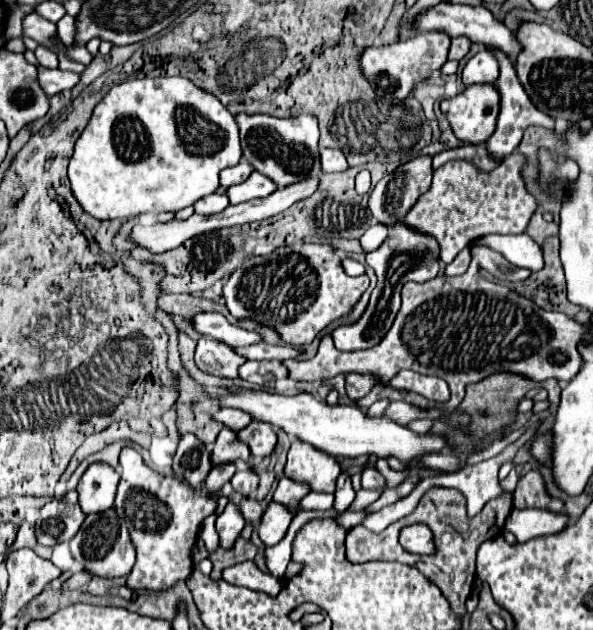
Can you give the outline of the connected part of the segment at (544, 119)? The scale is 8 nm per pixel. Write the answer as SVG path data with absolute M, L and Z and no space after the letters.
M489 48L489 52L499 60L499 78L497 78L497 90L501 94L501 112L499 112L499 118L497 118L497 128L493 132L493 136L487 140L487 148L493 156L497 158L505 158L507 154L511 154L517 144L521 142L521 136L525 132L527 126L533 126L533 124L539 124L539 126L545 126L545 128L553 128L553 120L543 114L533 102L531 98L527 96L525 88L521 86L517 74L515 74L515 68L511 64L511 60L507 58L507 54L503 54L501 50L495 50L495 48Z

